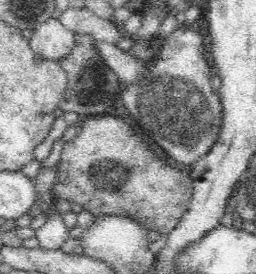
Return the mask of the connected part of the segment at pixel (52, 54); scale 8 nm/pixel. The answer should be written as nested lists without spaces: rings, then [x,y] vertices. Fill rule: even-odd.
[[[46,20],[44,24],[38,24],[30,38],[30,46],[34,54],[38,54],[42,60],[60,62],[64,60],[76,44],[76,34],[64,28],[62,20]]]

